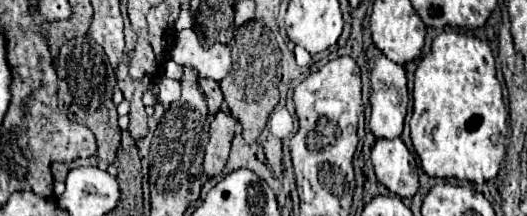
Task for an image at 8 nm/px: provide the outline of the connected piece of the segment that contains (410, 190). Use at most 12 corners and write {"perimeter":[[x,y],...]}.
{"perimeter":[[402,137],[376,139],[378,181],[400,197],[418,191],[418,165]]}

